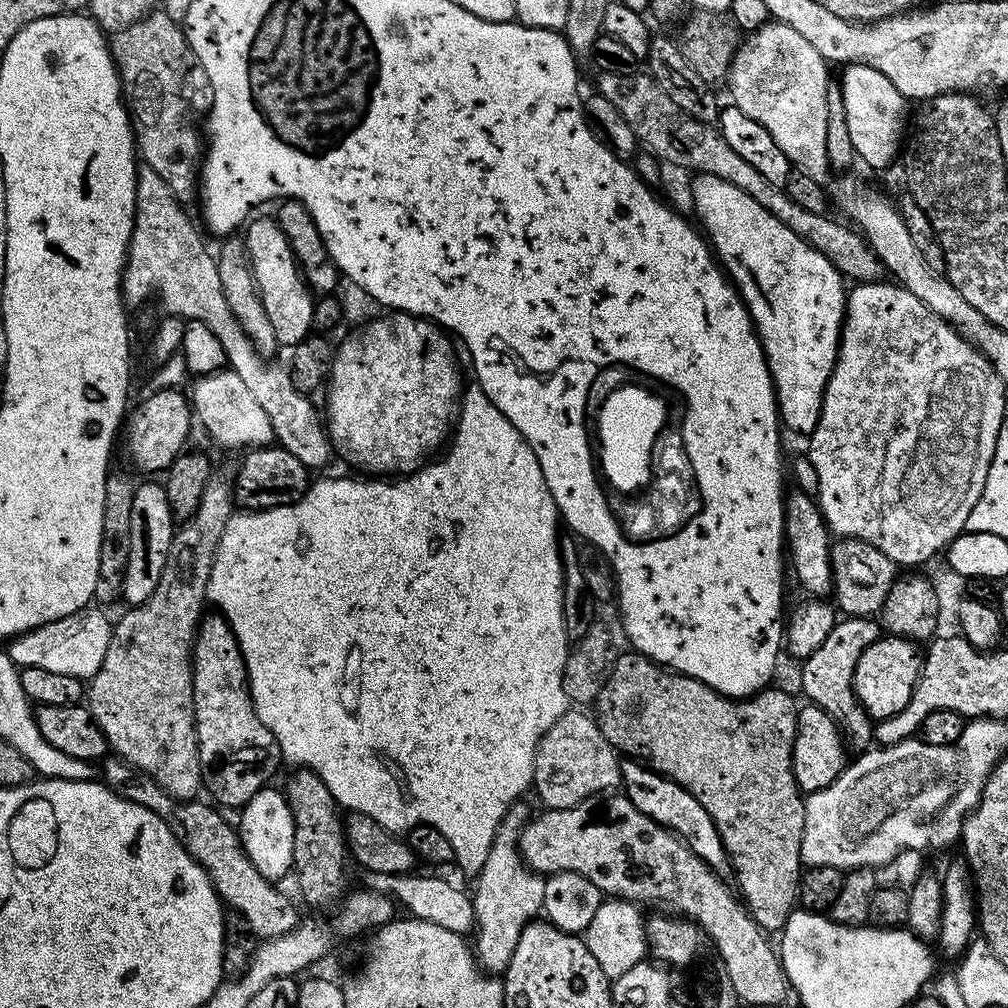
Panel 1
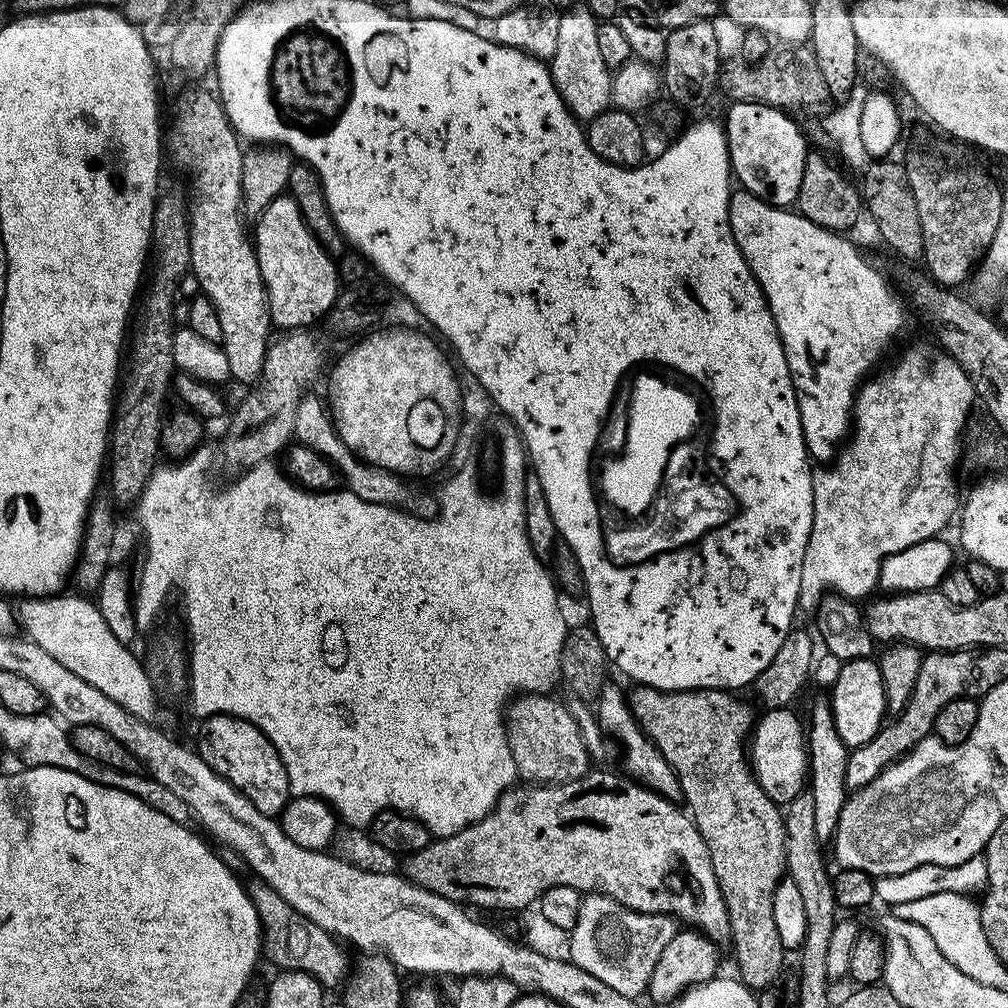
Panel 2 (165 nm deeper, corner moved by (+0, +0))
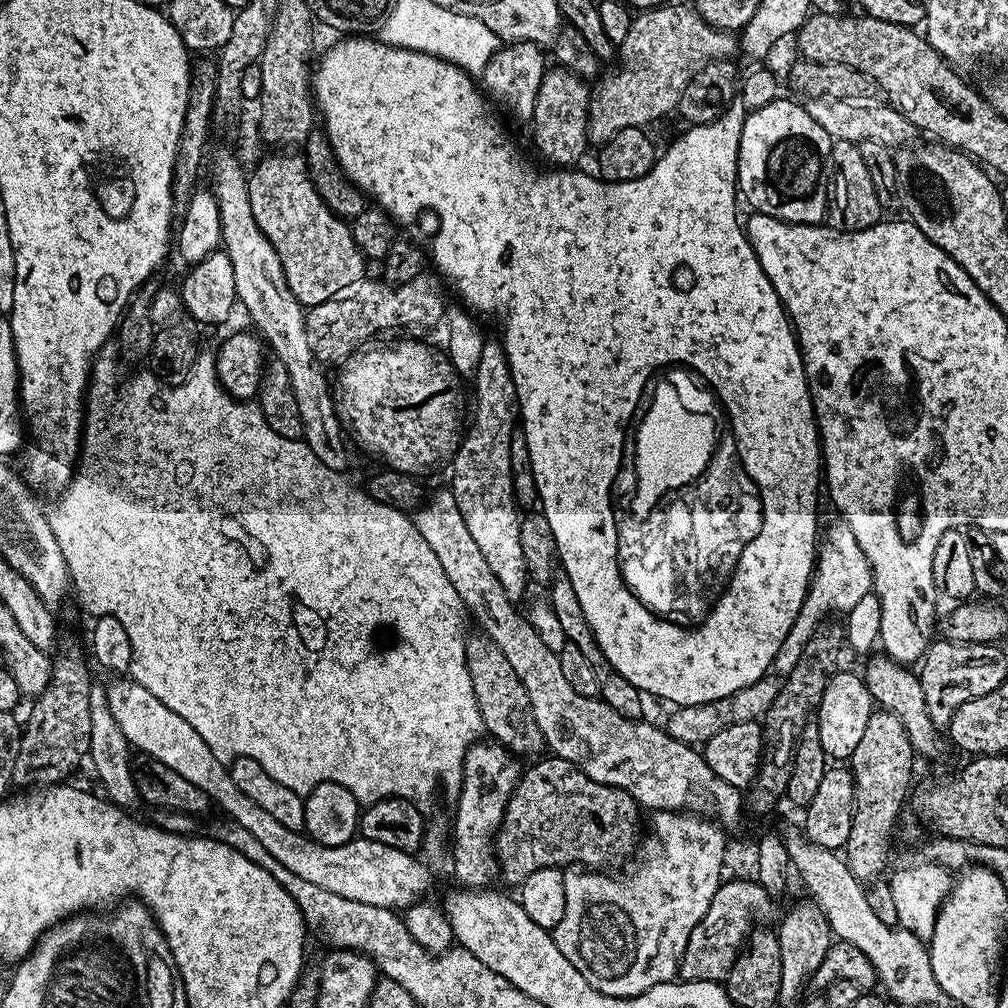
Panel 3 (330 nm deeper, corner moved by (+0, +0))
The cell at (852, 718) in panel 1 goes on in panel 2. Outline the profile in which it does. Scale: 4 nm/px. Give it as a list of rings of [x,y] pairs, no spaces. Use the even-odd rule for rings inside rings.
[[[827,699],[820,700],[813,706],[808,720],[806,716],[806,743],[808,746],[806,788],[814,798],[814,830],[818,830],[820,841],[828,842],[836,835],[842,806],[848,801],[850,795],[849,789],[845,788],[846,762],[850,750],[844,745],[842,738],[838,738],[838,728],[834,726],[832,706]]]

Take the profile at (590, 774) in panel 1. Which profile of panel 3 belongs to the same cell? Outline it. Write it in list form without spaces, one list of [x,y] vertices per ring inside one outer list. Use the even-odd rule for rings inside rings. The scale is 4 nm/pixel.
[[[483,634],[475,635],[469,635],[465,639],[464,661],[470,670],[470,682],[474,686],[474,698],[478,702],[478,710],[482,714],[484,732],[492,735],[489,737],[495,743],[503,744],[517,757],[525,758],[524,756],[532,755],[535,757],[543,753],[546,748],[544,735],[529,709],[526,686],[522,686],[518,674],[514,674],[514,666],[506,662],[506,654],[498,650],[493,640]]]

